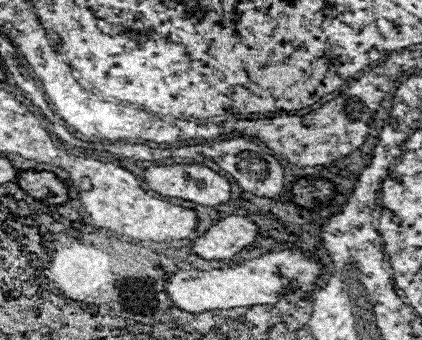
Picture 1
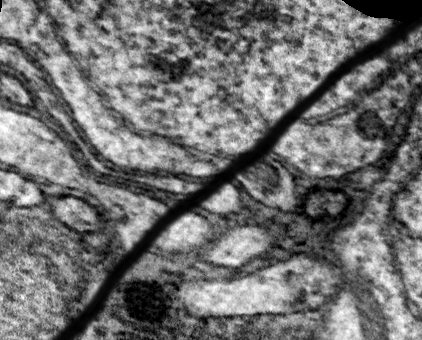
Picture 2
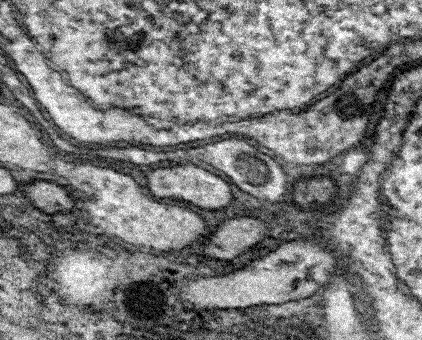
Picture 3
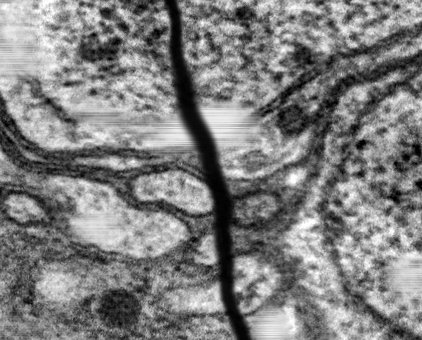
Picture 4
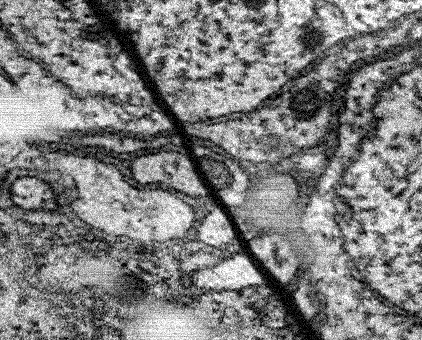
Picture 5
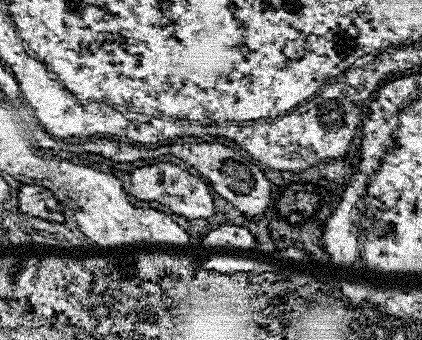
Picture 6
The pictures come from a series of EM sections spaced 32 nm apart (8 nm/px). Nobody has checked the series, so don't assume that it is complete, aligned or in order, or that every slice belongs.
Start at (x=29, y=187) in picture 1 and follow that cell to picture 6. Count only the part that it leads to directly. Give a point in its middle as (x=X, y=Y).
(x=35, y=202)

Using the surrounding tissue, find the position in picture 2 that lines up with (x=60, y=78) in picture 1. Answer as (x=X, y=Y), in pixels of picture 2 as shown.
(x=90, y=107)

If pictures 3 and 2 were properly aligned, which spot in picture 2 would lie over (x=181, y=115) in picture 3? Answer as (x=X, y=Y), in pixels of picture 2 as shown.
(x=224, y=149)

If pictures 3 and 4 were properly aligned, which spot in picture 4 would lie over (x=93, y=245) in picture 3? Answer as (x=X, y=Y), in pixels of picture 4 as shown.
(x=67, y=255)

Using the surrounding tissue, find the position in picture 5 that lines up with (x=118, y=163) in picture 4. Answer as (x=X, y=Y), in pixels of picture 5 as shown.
(x=119, y=145)

